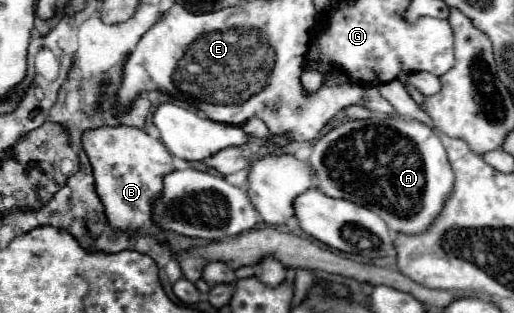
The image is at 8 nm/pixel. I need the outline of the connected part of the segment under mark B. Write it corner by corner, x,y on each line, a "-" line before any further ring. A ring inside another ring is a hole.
113,126
113,128
97,128
97,130
87,130
83,134
83,148
91,160
93,174
95,174
95,190
105,206
105,216
107,222
117,228
117,230
139,230
141,226
149,228
153,226
151,222
151,204
157,196
161,196
163,188
163,176
173,172
173,156
167,152
161,140
151,138
147,132
141,128
131,128
131,126

